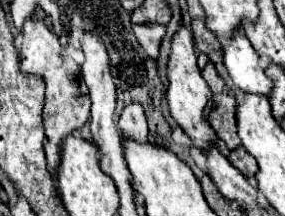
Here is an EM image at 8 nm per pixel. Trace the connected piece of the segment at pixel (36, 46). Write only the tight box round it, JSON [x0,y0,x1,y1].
[19,19,91,179]

